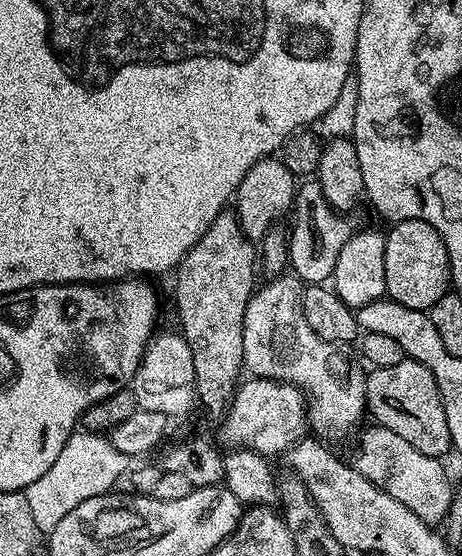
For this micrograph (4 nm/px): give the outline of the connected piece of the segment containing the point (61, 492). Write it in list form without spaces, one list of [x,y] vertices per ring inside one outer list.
[[[76,429],[65,441],[65,449],[57,453],[57,461],[49,465],[49,473],[41,473],[33,485],[25,488],[29,501],[29,513],[33,513],[33,521],[37,521],[37,529],[49,533],[72,509],[77,509],[81,501],[89,501],[89,497],[106,495],[119,478],[129,471],[129,456],[121,453],[102,434],[93,431]]]

